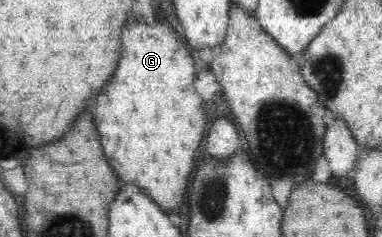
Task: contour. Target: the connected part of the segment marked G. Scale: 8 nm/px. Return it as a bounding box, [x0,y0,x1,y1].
[95,18,207,216]

